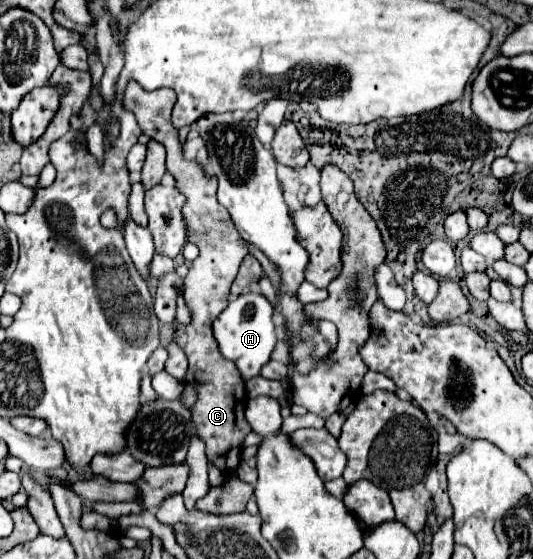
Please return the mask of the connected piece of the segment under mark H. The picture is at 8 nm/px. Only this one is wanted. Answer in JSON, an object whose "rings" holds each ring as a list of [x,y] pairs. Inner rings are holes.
{"rings":[[[244,293],[238,299],[230,301],[230,305],[218,315],[218,319],[212,325],[214,339],[218,343],[220,353],[226,359],[236,363],[236,367],[244,379],[258,375],[262,365],[268,363],[270,353],[274,351],[276,331],[274,331],[274,323],[272,323],[272,311],[274,309],[264,295]]]}

